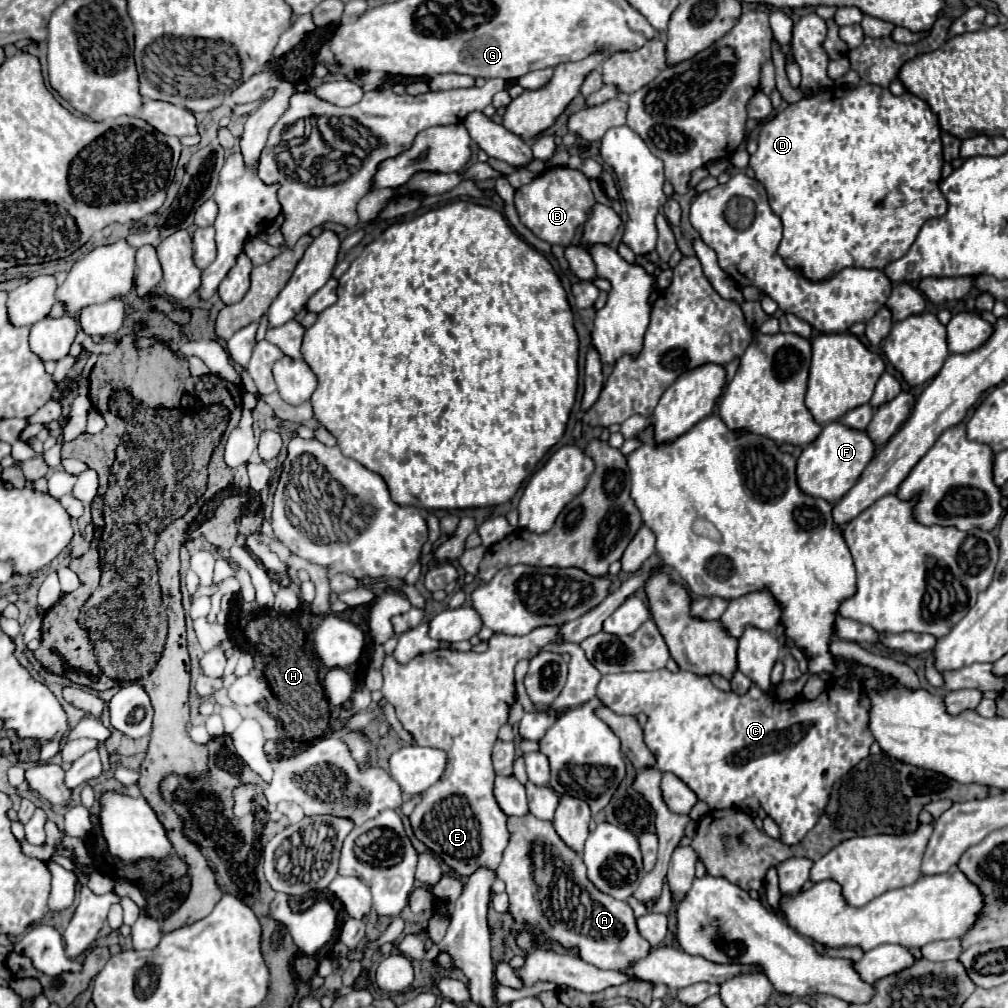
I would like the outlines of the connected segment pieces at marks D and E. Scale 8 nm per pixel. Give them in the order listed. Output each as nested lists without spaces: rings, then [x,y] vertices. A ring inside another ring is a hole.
[[[861,83],[857,87],[831,87],[827,91],[821,91],[817,95],[803,97],[801,101],[789,105],[779,113],[771,123],[763,125],[757,135],[757,151],[749,159],[749,167],[755,171],[755,179],[763,183],[769,195],[769,205],[777,217],[783,221],[783,239],[779,245],[779,255],[785,259],[787,267],[797,269],[805,279],[809,281],[825,281],[843,271],[845,267],[863,267],[863,269],[885,269],[889,263],[901,259],[909,247],[915,243],[917,233],[921,227],[933,219],[947,213],[947,199],[943,197],[939,183],[941,183],[941,171],[943,171],[943,143],[941,143],[941,127],[937,113],[929,107],[927,101],[913,93],[903,93],[895,97],[889,89]]]
[[[537,627],[535,631],[513,637],[513,635],[495,635],[491,637],[489,649],[485,653],[461,653],[455,649],[437,649],[431,653],[421,653],[413,657],[409,663],[401,665],[395,661],[393,653],[385,657],[383,663],[383,697],[395,707],[397,719],[401,721],[403,729],[409,731],[417,745],[439,747],[447,751],[447,767],[443,779],[429,787],[423,793],[421,803],[409,815],[413,831],[417,839],[421,839],[435,855],[439,855],[449,867],[453,867],[461,877],[471,875],[479,863],[485,867],[497,869],[499,855],[509,843],[507,835],[507,815],[499,809],[493,797],[493,779],[495,769],[491,763],[493,745],[497,743],[497,731],[503,723],[507,723],[509,707],[515,701],[515,679],[513,667],[519,659],[531,659],[539,653],[539,649],[551,641],[559,639],[559,627]]]

